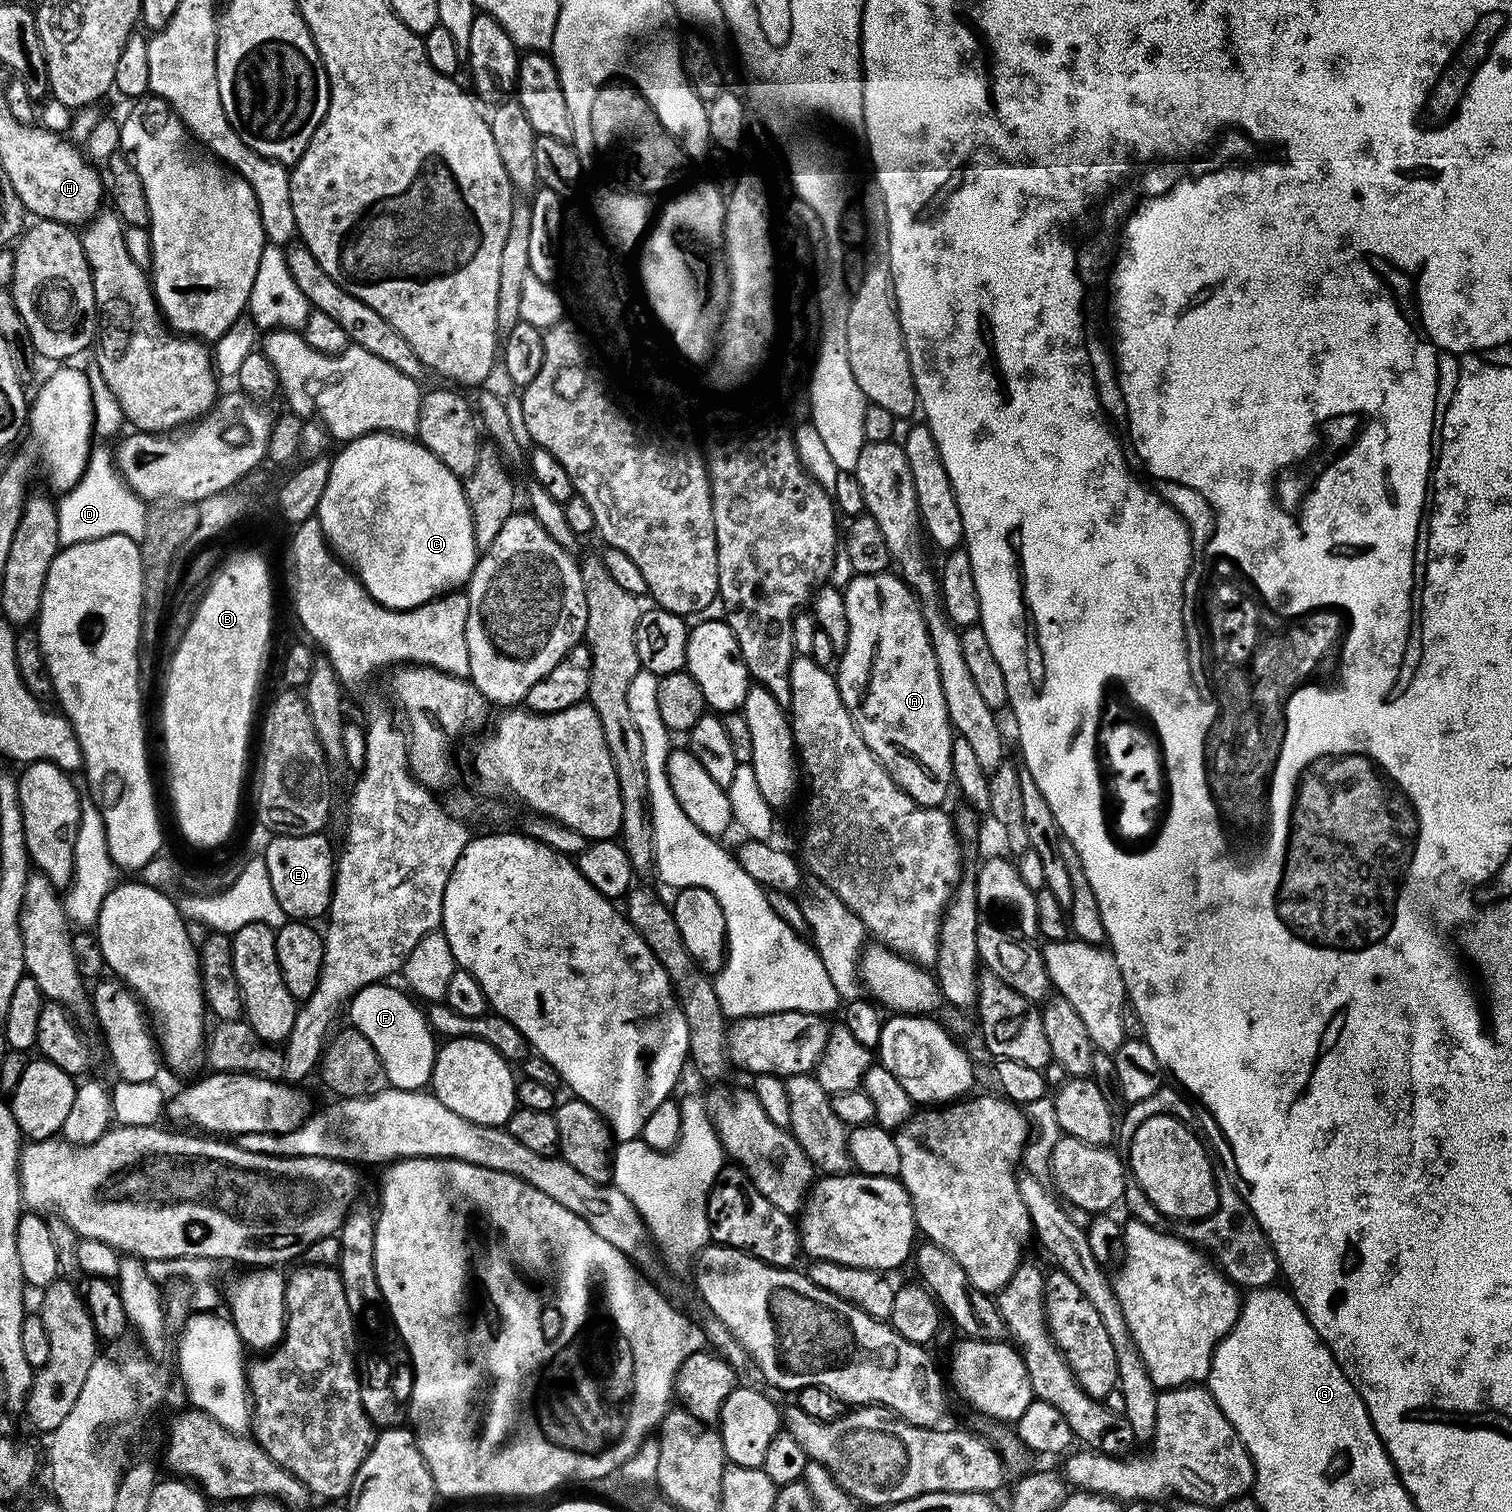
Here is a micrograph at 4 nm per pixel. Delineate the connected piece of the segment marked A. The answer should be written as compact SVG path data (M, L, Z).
M891 571L873 576L853 575L848 587L843 589L848 641L846 650L839 653L834 668L836 684L846 710L852 716L856 729L862 734L866 746L884 765L894 782L914 802L923 808L938 808L952 788L952 741L954 729L948 720L946 698L942 698L942 682L938 662L934 658L924 614L913 591Z

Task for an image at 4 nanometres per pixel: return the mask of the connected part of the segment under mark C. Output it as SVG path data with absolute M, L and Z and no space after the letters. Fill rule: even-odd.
M373 432L371 436L360 436L356 440L349 440L343 445L344 448L337 456L331 457L332 469L330 478L326 482L326 490L322 490L322 498L316 507L315 519L319 520L324 537L328 540L328 547L336 553L337 560L343 562L356 573L357 578L364 583L364 589L372 595L377 602L386 608L393 608L404 612L408 608L417 608L426 602L443 596L449 592L463 589L472 572L476 568L478 549L474 542L474 526L470 506L464 497L464 485L461 477L455 476L426 446L412 438L405 438L386 432Z

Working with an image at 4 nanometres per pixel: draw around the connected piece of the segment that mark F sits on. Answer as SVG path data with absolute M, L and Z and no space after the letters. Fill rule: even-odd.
M384 982L368 984L349 1001L346 1014L350 1016L351 1027L369 1038L374 1050L378 1051L389 1085L402 1091L421 1091L431 1083L436 1065L436 1036L425 1011L390 985Z

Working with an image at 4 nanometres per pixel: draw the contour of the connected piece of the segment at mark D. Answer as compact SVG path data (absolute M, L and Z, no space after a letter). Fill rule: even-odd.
M100 446L93 447L82 478L68 492L59 497L56 506L58 538L60 544L81 544L94 538L106 538L114 534L128 536L137 542L143 541L148 508L145 501L128 488L124 477L117 471L113 453Z

